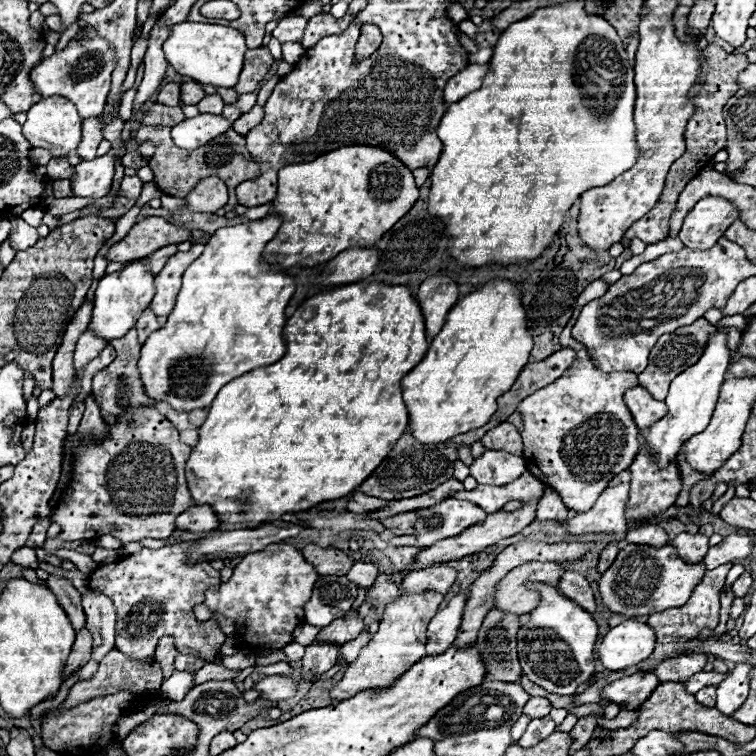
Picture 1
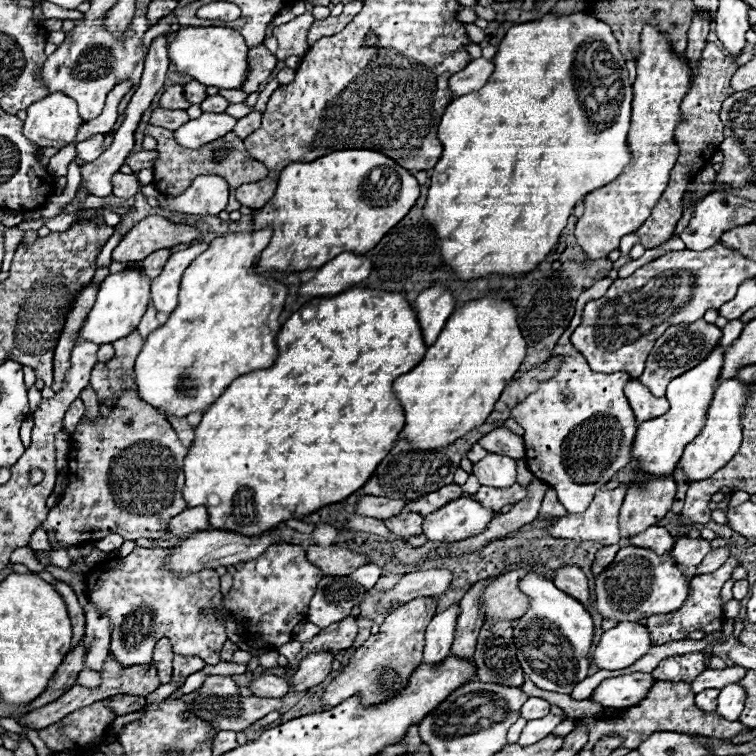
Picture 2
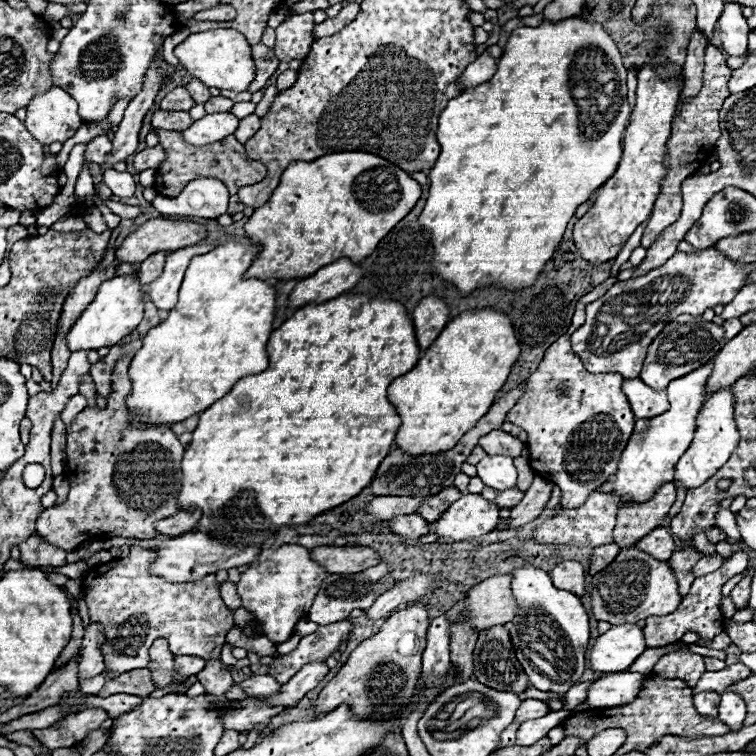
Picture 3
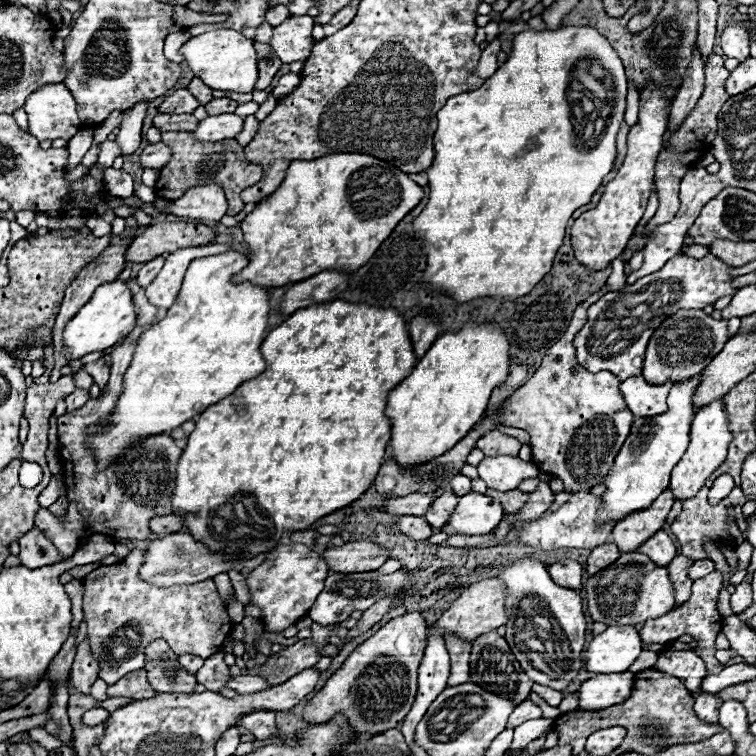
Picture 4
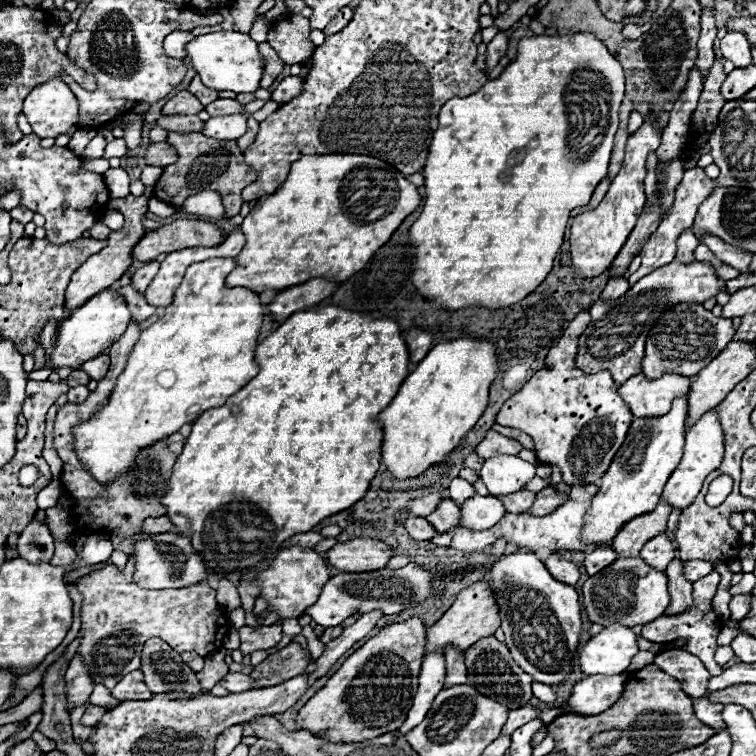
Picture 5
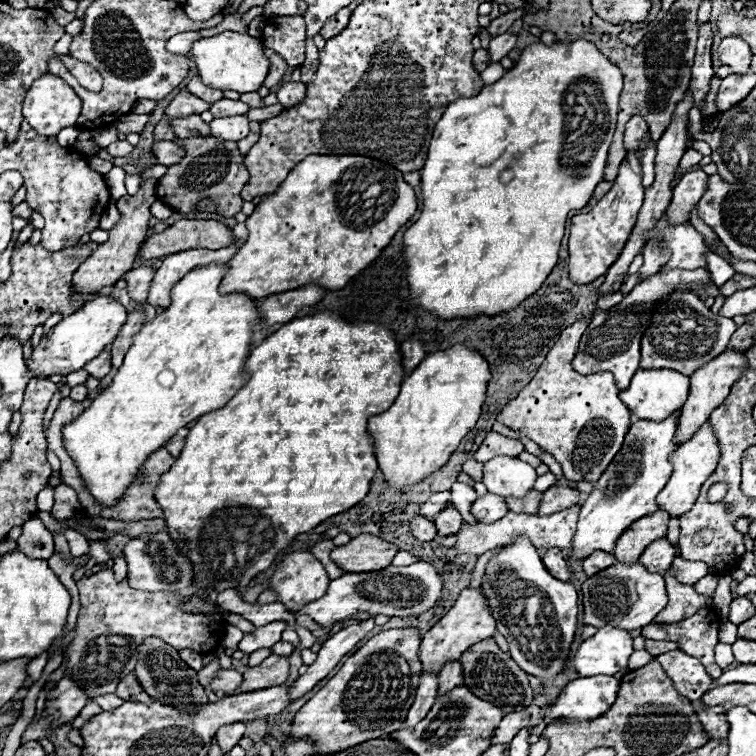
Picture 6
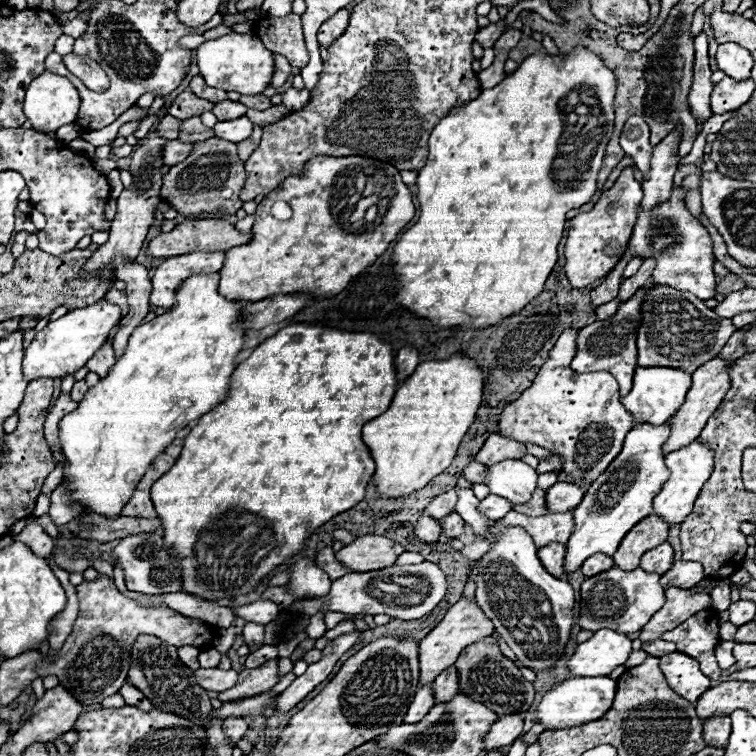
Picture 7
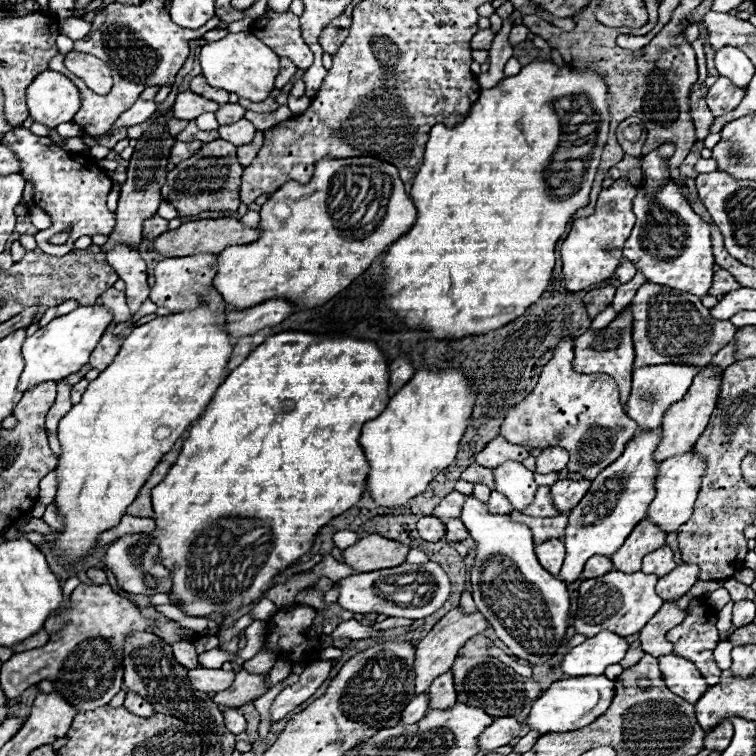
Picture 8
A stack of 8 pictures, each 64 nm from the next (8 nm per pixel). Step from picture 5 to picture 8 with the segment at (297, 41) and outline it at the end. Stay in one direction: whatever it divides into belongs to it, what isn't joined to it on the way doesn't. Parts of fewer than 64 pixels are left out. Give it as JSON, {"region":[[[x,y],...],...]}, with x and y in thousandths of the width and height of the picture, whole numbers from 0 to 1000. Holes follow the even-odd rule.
{"region":[[[352,11],[352,16],[336,26],[331,42],[341,48],[349,58],[354,58],[368,74],[384,77],[394,90],[405,93],[413,87],[415,74],[397,48],[397,32],[392,19],[365,19]]]}

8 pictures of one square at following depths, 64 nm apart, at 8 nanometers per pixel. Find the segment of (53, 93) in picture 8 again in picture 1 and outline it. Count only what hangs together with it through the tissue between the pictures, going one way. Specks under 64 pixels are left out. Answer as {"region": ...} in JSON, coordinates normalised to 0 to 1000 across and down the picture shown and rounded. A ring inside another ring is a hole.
{"region":[[[69,127],[69,130],[56,130],[50,138],[45,138],[37,146],[37,159],[32,161],[29,169],[34,185],[48,193],[48,196],[61,196],[69,201],[70,209],[89,208],[95,220],[108,214],[108,209],[102,205],[101,193],[108,185],[108,156],[101,148],[101,140],[85,130],[85,127]]]}

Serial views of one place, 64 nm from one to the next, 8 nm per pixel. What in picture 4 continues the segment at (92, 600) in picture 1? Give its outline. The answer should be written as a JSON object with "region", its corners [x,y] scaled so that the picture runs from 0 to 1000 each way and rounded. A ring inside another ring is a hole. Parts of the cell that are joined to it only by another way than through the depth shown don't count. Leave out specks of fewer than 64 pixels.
{"region":[[[108,849],[101,860],[101,870],[93,884],[93,902],[98,913],[106,918],[119,918],[119,910],[130,897],[130,886],[132,886],[130,876],[122,870],[116,860],[116,849]]]}

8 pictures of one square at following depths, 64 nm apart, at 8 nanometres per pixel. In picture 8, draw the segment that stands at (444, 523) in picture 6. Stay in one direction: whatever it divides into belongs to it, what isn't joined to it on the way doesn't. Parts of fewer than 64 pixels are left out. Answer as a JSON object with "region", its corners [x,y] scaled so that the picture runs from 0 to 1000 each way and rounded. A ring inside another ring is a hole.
{"region":[[[606,685],[590,690],[590,717],[593,720],[603,720],[603,717],[611,717],[616,712],[619,712],[619,704]]]}

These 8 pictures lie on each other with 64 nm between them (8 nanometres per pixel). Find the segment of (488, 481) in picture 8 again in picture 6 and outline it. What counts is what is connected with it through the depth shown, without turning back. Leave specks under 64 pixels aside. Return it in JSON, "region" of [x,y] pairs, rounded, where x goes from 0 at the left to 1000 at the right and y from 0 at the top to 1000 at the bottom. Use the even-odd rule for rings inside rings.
{"region":[[[622,606],[622,608],[614,611],[614,624],[616,624],[624,635],[630,635],[630,638],[638,635],[638,619],[640,619],[640,614],[630,611],[627,606]]]}

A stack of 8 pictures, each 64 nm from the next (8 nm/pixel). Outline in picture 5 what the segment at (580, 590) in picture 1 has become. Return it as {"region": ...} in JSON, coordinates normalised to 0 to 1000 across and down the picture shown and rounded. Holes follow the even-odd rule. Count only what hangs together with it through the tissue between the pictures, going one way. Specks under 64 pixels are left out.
{"region":[[[728,733],[722,741],[720,741],[720,746],[722,746],[722,751],[728,754],[728,759],[735,765],[735,767],[741,767],[741,770],[746,770],[746,772],[754,772],[754,775],[759,775],[762,770],[765,770],[765,765],[767,765],[767,759],[765,759],[765,749],[762,746],[757,746],[757,743],[751,743],[751,741],[746,741],[741,733]]]}

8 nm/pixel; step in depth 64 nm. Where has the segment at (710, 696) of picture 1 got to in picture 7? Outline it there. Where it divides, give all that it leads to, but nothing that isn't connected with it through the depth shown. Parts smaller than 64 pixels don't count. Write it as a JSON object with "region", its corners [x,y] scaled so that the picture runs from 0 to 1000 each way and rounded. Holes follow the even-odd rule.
{"region":[[[944,947],[931,955],[931,981],[947,984],[947,989],[960,989],[966,974],[966,952],[963,947]]]}

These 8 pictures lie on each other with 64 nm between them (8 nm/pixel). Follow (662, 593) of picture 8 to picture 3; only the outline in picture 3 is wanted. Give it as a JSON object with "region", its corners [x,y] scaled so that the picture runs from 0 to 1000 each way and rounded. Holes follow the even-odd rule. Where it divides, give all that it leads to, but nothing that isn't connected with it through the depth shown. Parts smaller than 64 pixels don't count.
{"region":[[[931,735],[929,741],[923,741],[921,743],[921,749],[915,751],[915,759],[918,759],[918,765],[926,765],[926,762],[934,762],[934,759],[939,759],[939,757],[944,757],[944,754],[950,754],[952,749],[955,749],[955,735]]]}

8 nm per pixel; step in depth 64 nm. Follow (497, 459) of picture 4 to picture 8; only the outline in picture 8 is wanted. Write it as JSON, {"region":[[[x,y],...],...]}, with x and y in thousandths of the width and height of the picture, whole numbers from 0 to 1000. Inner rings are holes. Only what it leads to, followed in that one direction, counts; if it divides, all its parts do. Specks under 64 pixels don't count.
{"region":[[[667,611],[664,616],[653,619],[656,648],[664,651],[683,675],[698,672],[709,656],[709,638],[706,627],[696,622],[688,611]]]}

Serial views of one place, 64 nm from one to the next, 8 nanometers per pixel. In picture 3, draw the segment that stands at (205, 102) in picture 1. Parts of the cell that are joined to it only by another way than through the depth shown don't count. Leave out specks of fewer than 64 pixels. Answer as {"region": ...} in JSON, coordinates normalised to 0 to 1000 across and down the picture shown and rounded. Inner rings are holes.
{"region":[[[283,127],[270,140],[272,140],[272,148],[304,148],[310,135],[304,130],[296,130],[296,127]]]}

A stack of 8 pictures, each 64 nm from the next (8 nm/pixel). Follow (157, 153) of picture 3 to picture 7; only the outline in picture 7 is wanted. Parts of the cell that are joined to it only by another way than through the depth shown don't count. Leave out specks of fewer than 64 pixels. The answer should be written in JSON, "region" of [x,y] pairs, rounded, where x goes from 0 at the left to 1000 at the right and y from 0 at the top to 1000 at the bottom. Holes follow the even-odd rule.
{"region":[[[225,185],[217,193],[217,217],[238,217],[238,212],[246,212],[246,206],[254,201],[254,188],[238,188],[238,185]]]}

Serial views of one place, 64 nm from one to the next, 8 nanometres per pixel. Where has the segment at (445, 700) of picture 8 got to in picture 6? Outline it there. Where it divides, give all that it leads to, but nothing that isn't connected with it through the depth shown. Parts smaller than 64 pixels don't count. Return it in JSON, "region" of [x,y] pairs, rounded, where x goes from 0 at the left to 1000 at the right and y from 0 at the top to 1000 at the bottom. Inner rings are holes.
{"region":[[[606,876],[590,878],[579,894],[579,918],[595,915],[608,905],[611,905],[611,881]]]}

